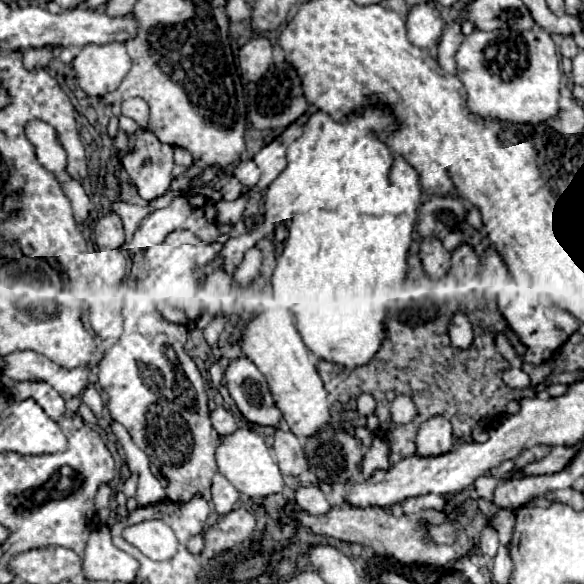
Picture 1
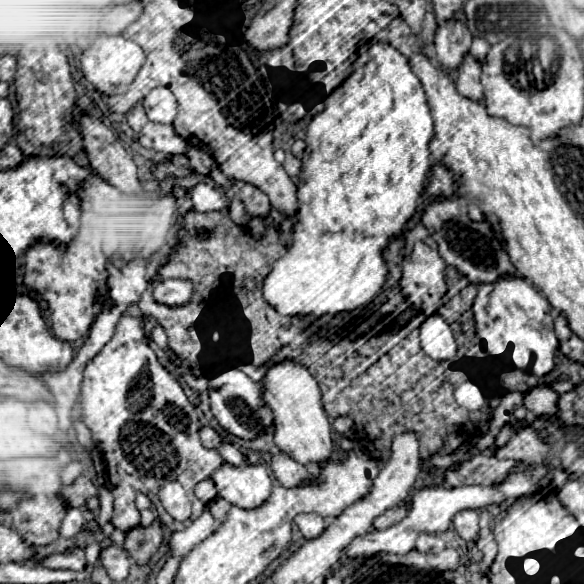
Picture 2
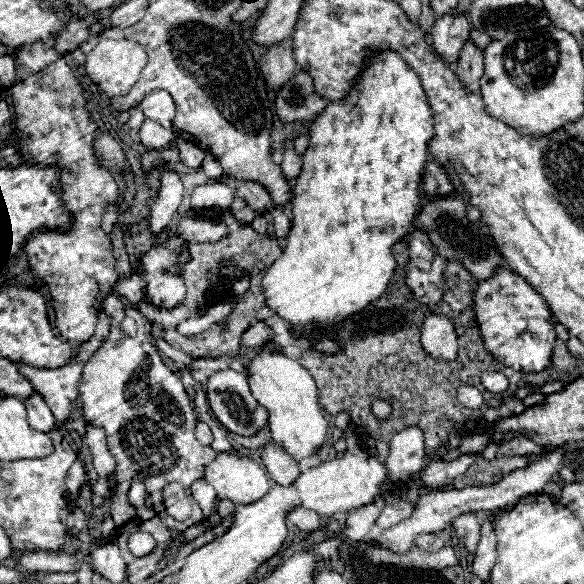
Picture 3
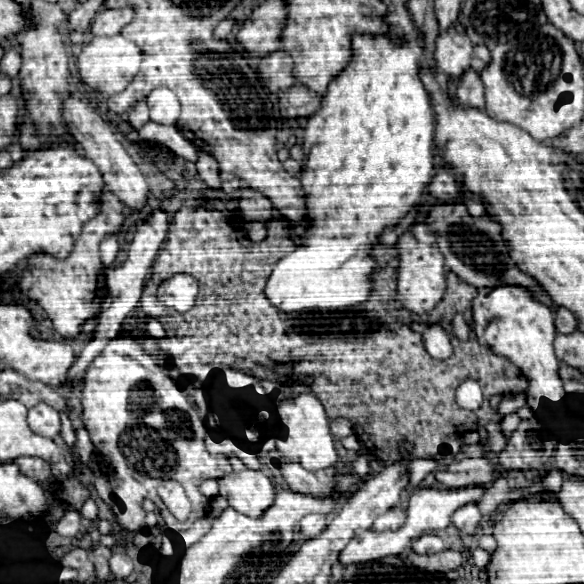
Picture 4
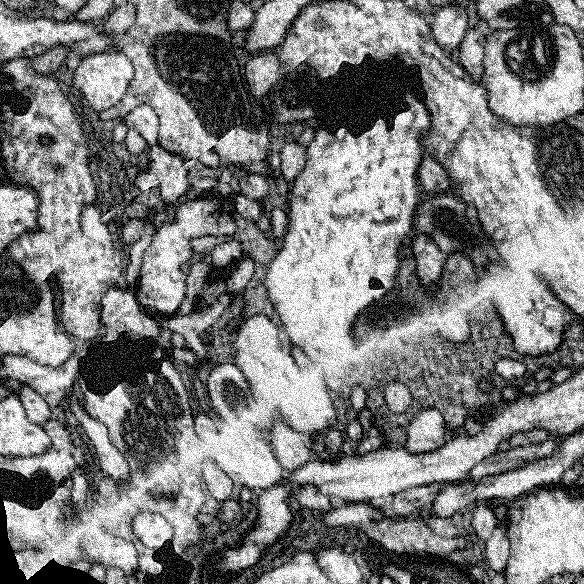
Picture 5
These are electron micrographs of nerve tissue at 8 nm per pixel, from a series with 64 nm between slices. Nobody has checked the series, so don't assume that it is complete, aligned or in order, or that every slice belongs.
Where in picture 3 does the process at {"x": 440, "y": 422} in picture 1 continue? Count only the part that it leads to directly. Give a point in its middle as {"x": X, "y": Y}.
{"x": 408, "y": 456}

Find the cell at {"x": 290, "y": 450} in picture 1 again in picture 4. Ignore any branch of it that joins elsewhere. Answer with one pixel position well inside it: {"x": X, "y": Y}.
{"x": 298, "y": 479}

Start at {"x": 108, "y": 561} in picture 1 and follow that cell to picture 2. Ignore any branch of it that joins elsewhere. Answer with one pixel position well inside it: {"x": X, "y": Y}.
{"x": 116, "y": 562}

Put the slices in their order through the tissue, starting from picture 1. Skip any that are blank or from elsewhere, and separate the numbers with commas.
1, 5, 3, 2, 4

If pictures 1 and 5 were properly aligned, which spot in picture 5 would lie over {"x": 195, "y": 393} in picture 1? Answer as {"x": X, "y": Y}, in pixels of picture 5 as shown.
{"x": 174, "y": 392}

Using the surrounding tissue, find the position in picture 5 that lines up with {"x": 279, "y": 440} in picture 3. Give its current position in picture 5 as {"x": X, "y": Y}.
{"x": 294, "y": 427}

